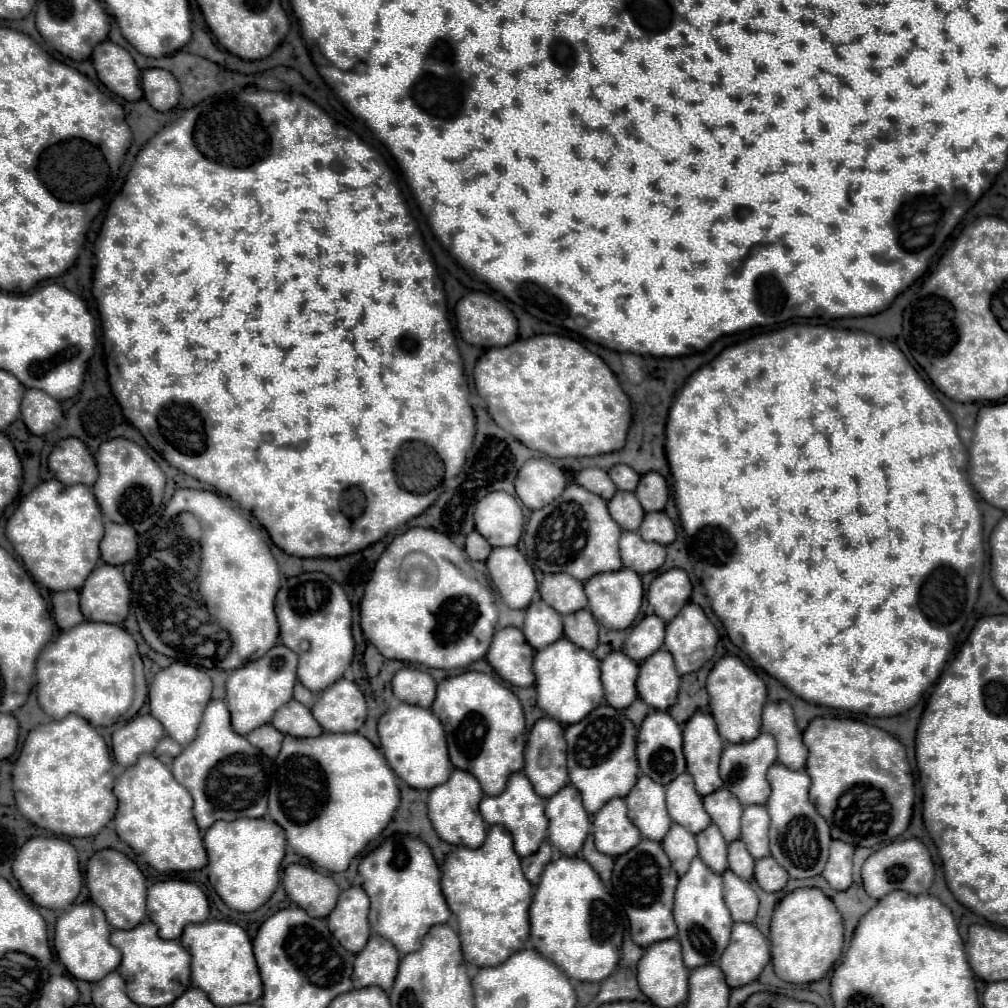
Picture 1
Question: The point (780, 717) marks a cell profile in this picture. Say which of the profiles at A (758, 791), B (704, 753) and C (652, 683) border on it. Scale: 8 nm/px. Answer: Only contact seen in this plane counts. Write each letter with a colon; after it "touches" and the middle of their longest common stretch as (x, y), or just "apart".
A: touches (775, 741)
B: apart
C: apart

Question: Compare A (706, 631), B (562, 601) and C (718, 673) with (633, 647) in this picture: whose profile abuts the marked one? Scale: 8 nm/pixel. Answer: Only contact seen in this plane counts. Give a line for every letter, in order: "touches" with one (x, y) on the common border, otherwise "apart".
A: touches (664, 635)
B: apart
C: apart

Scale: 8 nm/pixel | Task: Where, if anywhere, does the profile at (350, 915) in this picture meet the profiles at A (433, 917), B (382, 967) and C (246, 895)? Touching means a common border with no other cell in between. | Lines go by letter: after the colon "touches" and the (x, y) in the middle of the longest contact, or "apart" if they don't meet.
A: touches (367, 895)
B: touches (363, 947)
C: apart

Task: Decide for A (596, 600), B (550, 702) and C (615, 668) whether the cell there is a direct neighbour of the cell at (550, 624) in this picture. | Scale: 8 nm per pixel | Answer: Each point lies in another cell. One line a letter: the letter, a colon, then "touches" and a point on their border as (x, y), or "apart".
A: apart
B: touches (549, 644)
C: apart

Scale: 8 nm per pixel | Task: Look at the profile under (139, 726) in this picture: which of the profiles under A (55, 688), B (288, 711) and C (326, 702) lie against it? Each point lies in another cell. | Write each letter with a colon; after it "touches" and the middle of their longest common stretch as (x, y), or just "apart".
A: touches (133, 717)
B: apart
C: apart

